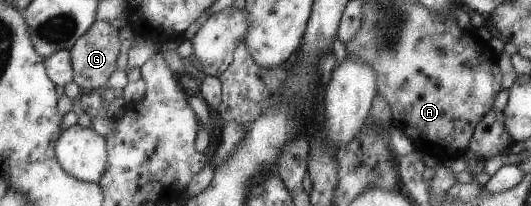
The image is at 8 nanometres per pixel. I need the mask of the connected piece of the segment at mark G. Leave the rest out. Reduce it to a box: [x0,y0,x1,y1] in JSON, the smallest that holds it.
[72,20,123,92]

